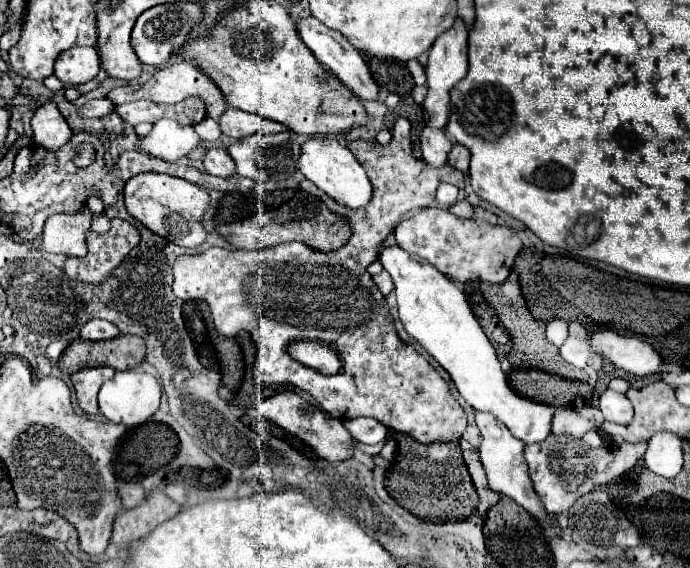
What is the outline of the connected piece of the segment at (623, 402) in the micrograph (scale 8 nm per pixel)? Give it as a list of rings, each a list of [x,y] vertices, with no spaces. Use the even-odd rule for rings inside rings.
[[[609,388],[599,398],[599,410],[603,412],[605,420],[613,424],[629,424],[633,420],[633,406],[627,396]]]

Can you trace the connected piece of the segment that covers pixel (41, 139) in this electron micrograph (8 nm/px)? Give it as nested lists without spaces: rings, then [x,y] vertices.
[[[45,102],[35,110],[31,118],[31,128],[35,144],[53,152],[63,148],[73,136],[71,128],[67,126],[65,118],[61,116],[61,112],[53,102]]]

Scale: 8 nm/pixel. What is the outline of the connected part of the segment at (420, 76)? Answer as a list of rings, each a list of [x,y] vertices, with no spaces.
[[[409,60],[409,62],[407,62],[407,68],[409,68],[409,72],[413,74],[415,84],[417,84],[417,86],[423,86],[423,84],[425,84],[425,68],[421,66],[421,62],[419,62],[419,60]]]

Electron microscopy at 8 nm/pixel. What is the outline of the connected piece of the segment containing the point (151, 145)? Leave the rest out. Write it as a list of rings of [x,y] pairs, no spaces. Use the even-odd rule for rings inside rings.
[[[169,118],[157,120],[153,124],[153,130],[145,138],[141,138],[141,146],[147,154],[167,162],[175,162],[187,156],[201,144],[203,140],[193,130],[193,126],[181,126],[179,122],[173,122]]]

